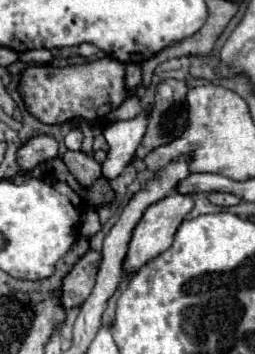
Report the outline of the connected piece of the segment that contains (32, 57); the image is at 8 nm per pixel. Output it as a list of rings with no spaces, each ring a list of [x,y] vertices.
[[[36,49],[20,53],[19,60],[24,63],[49,64],[52,61],[52,53],[48,49]]]

